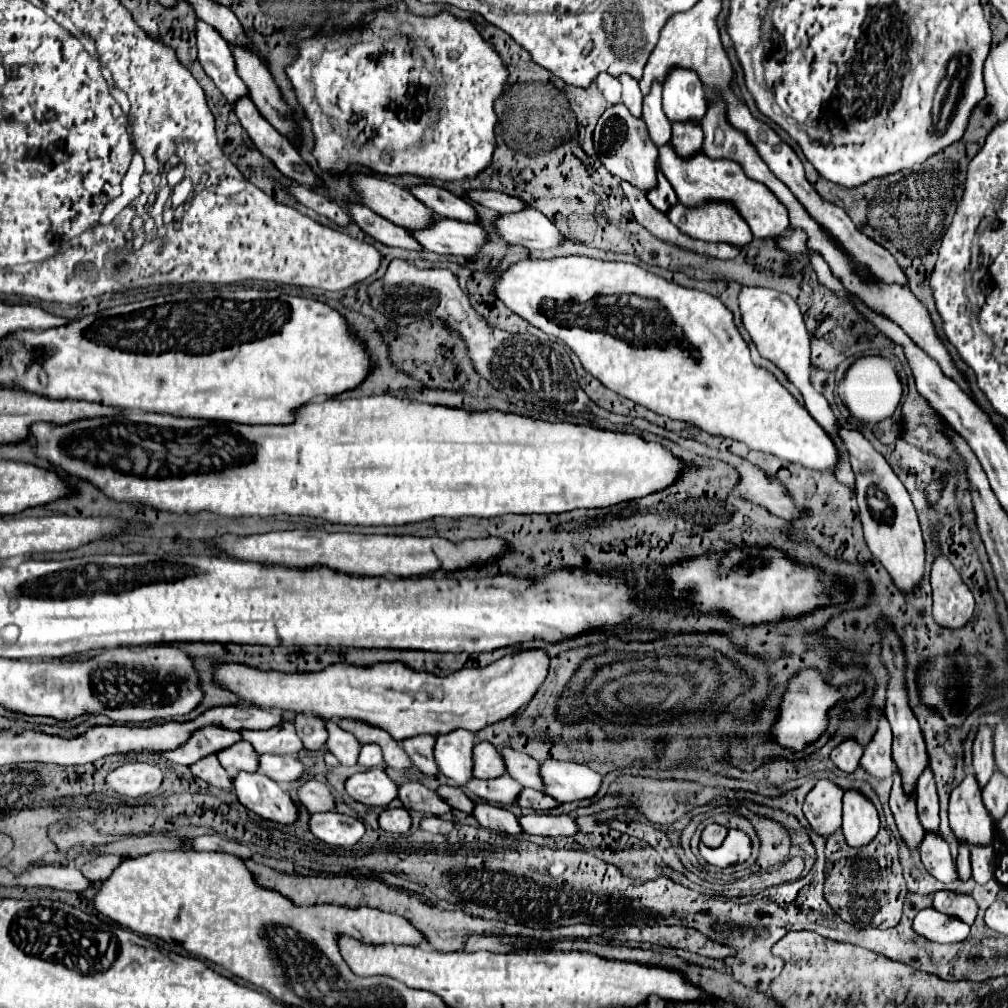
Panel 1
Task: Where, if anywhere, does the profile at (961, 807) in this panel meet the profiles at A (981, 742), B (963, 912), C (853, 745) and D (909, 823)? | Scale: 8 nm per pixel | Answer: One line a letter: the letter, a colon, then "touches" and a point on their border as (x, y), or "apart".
A: touches (975, 780)
B: apart
C: apart
D: apart

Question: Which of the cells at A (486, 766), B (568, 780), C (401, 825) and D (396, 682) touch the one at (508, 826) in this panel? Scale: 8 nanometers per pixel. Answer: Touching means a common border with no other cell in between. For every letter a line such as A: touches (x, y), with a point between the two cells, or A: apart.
A: apart
B: apart
C: apart
D: apart

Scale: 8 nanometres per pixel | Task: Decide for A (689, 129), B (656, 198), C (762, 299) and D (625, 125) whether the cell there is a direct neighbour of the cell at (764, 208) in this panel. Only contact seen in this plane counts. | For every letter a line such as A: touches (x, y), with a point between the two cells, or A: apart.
A: touches (679, 154)
B: touches (670, 183)
C: apart
D: touches (658, 158)

